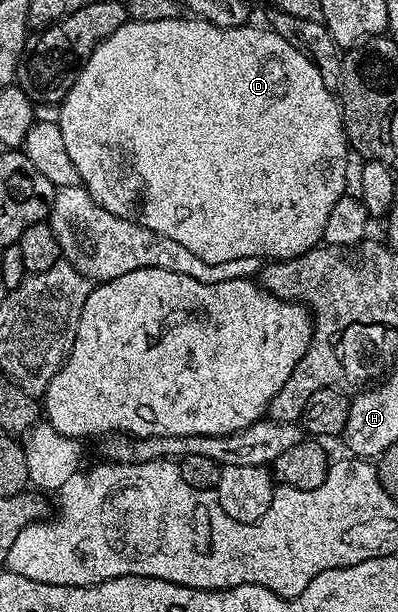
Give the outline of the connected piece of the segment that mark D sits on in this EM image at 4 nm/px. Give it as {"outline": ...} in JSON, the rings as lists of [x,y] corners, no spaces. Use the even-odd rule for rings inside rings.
{"outline":[[[176,18],[141,22],[130,19],[111,34],[87,58],[75,86],[60,103],[62,142],[75,164],[81,183],[103,206],[124,220],[135,222],[160,236],[180,242],[203,262],[228,262],[231,258],[260,256],[266,261],[293,260],[318,247],[324,241],[327,218],[335,202],[346,195],[345,179],[349,176],[351,149],[341,121],[341,106],[334,89],[328,88],[319,70],[287,38],[279,38],[268,27],[217,28],[206,20]]]}

